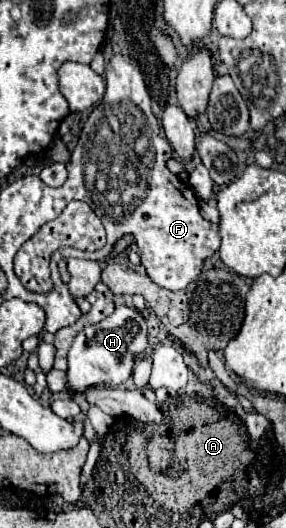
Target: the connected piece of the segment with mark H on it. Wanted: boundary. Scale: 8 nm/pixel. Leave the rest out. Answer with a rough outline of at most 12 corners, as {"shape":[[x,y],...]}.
{"shape":[[128,306],[86,326],[68,352],[76,392],[118,386],[148,346]]}

